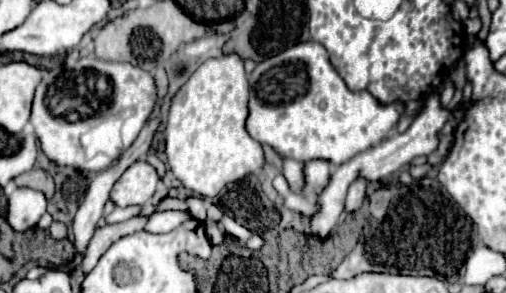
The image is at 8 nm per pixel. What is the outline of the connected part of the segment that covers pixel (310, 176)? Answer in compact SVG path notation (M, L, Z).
M309 160L303 164L303 176L305 176L303 196L305 198L315 198L323 192L323 188L331 180L331 168L333 164L329 160Z

